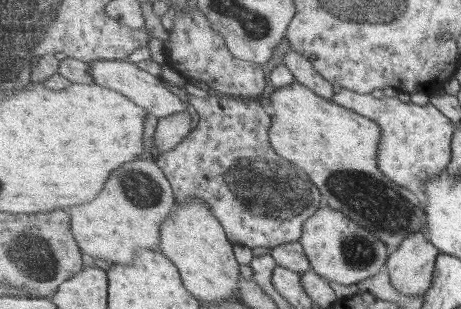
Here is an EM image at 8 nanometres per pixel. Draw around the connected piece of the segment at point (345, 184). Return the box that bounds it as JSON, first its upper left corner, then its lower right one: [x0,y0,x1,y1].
[270,81,428,251]

